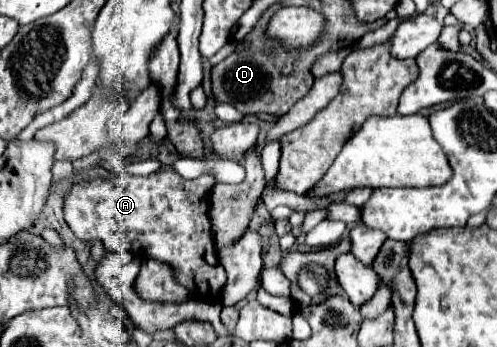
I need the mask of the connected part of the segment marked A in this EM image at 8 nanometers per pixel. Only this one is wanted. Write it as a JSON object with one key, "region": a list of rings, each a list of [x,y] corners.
{"region":[[[168,169],[148,177],[122,175],[100,183],[96,179],[70,189],[64,219],[78,239],[98,239],[106,251],[130,251],[156,259],[172,267],[176,281],[190,291],[192,299],[216,303],[226,287],[226,271],[218,261],[210,229],[208,197],[212,187],[214,181],[210,177],[186,181]]]}

